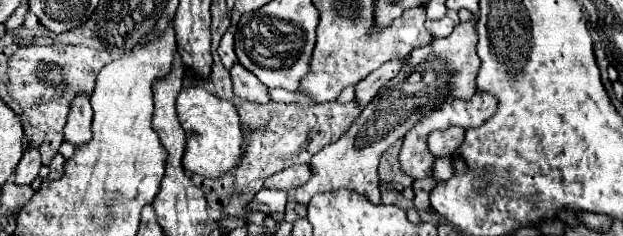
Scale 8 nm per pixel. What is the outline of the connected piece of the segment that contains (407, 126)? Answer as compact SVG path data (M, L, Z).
M476 17L466 23L458 23L456 29L444 39L432 39L426 47L418 47L406 57L402 71L390 79L378 91L378 95L362 109L360 117L350 125L346 135L326 145L310 161L314 171L312 179L296 189L296 201L308 203L314 193L336 191L340 187L364 193L372 203L380 201L378 163L382 153L394 145L426 115L442 107L446 99L470 99L476 93L476 75L480 69L480 57L476 55Z

